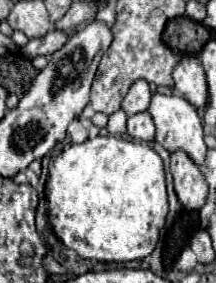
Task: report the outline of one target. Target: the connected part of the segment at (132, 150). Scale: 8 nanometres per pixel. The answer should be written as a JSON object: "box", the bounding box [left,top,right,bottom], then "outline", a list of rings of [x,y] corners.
{"box":[46,135,168,263],"outline":[[[98,135],[80,145],[66,145],[50,165],[50,179],[46,183],[48,219],[58,239],[74,249],[82,259],[124,263],[144,259],[156,247],[160,229],[168,213],[166,177],[162,159],[148,143],[138,143],[114,135]]]}

